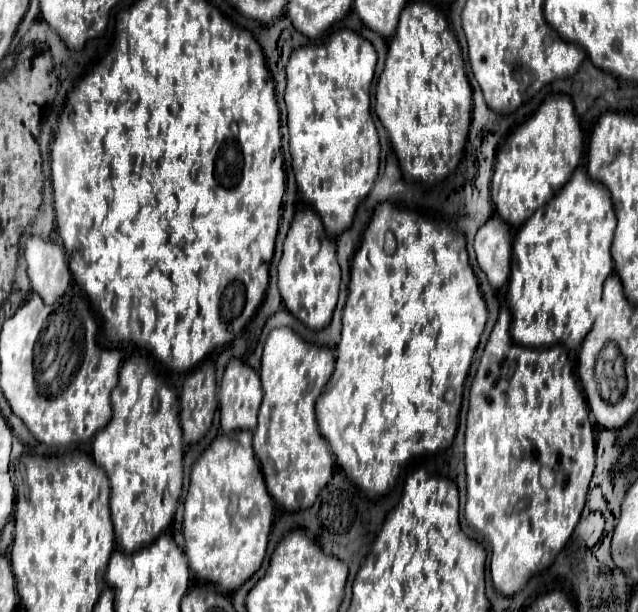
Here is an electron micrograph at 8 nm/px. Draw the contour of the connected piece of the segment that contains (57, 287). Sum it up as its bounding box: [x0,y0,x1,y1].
[26,238,70,304]

